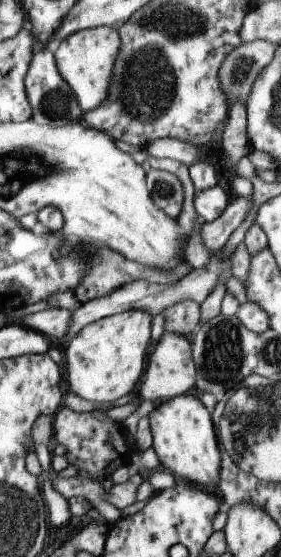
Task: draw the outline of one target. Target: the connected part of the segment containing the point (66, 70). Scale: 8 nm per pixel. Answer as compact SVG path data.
M109 26L75 31L73 35L69 35L53 47L59 73L71 87L81 111L93 111L107 99L107 91L109 91L109 83L111 83L111 75L120 47L119 31Z

